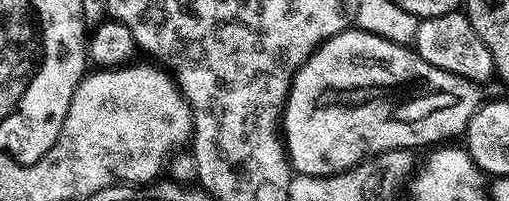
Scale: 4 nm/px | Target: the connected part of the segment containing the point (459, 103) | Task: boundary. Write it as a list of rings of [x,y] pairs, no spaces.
[[[348,27],[343,32],[330,37],[328,41],[323,42],[312,53],[310,59],[295,73],[295,78],[291,80],[291,90],[287,96],[287,105],[283,108],[281,118],[281,136],[287,150],[287,159],[291,162],[292,170],[298,176],[332,177],[334,173],[344,173],[347,169],[353,169],[356,165],[364,164],[368,159],[374,159],[379,154],[388,153],[394,149],[418,151],[422,145],[435,147],[440,143],[462,138],[466,134],[469,119],[473,119],[473,115],[480,107],[479,89],[480,86],[476,82],[466,81],[464,77],[458,77],[449,71],[441,71],[437,67],[433,67],[428,61],[421,59],[421,55],[415,52],[414,48],[398,45],[379,35],[366,33],[364,29],[358,27]]]

